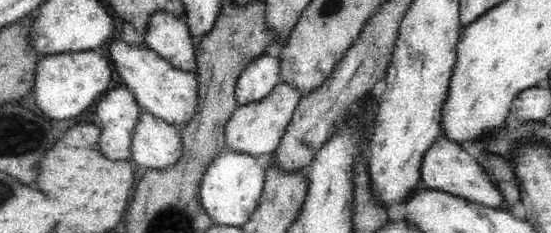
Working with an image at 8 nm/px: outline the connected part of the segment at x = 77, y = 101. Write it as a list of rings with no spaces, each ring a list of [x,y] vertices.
[[[105,51],[66,52],[41,57],[34,75],[32,95],[52,119],[72,119],[94,105],[110,89],[114,69]]]

